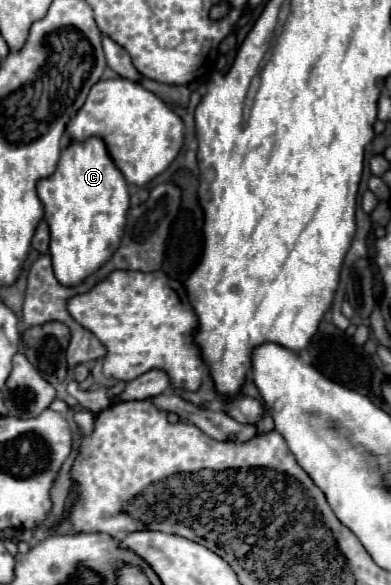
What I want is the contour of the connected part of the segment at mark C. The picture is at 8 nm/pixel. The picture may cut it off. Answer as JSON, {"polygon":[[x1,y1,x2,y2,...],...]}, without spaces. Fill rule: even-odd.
{"polygon":[[88,138,86,142,76,142,64,148,56,172,50,178,38,182,38,196,44,202,44,218,50,226,50,258,54,276,62,286,78,286,82,280,86,280,86,276,94,274,102,264,106,264,106,260,110,260,122,240,130,204,128,184,108,156,104,142,100,138]]}

